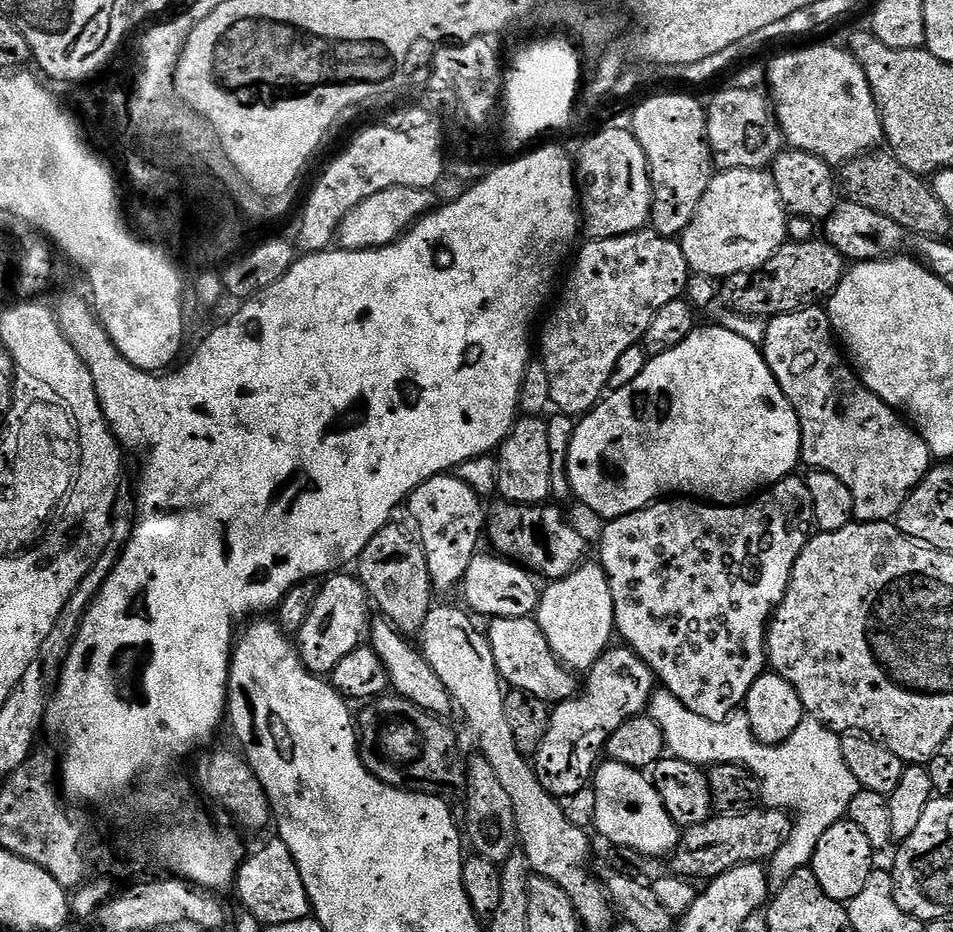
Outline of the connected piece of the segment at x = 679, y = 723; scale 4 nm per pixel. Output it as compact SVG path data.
M663 690L653 691L646 712L654 722L658 722L669 749L684 748L688 744L689 749L679 749L681 760L739 762L756 777L759 799L767 807L795 814L788 841L770 861L770 880L773 885L783 884L797 870L811 865L812 855L822 834L847 817L850 802L854 802L854 798L862 791L843 758L841 737L818 720L805 718L788 740L780 744L764 744L756 739L741 717L739 720L739 715L716 719L707 714L694 714L694 710L682 706L674 694Z

